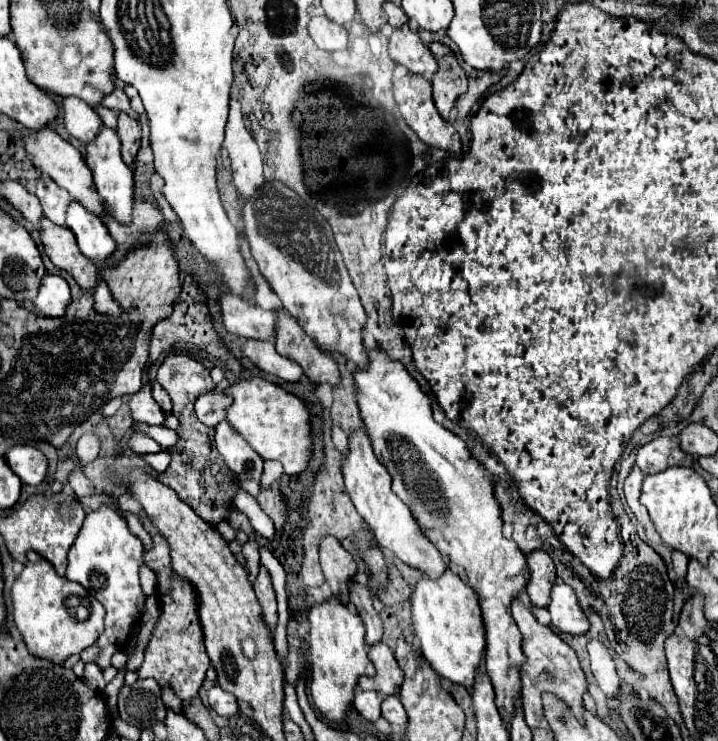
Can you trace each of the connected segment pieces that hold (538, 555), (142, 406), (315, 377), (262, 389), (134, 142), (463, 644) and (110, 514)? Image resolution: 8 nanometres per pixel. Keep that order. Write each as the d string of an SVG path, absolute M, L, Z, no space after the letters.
M535 550L527 556L527 564L531 568L531 580L527 584L527 594L533 606L547 608L549 606L549 592L555 584L555 564L551 556L543 550Z
M143 384L143 388L129 398L129 412L133 420L139 424L149 424L149 426L163 424L163 410L151 396L151 384Z
M279 310L277 318L277 336L275 336L277 352L293 362L297 362L305 376L315 384L331 384L337 386L341 380L337 362L331 356L325 356L305 332L297 320L287 316L287 312Z
M265 378L241 380L231 384L225 392L235 398L233 406L227 408L229 424L233 424L263 460L279 460L289 476L301 474L309 466L313 454L311 414L301 398Z
M125 112L119 114L119 126L117 126L117 134L123 142L123 160L131 166L135 156L137 156L137 150L141 146L141 126L135 118L129 118Z
M445 570L443 576L431 580L423 576L413 594L413 628L421 642L421 652L431 664L431 668L451 680L453 684L461 684L465 688L473 686L475 672L479 668L481 656L485 652L485 622L481 616L479 596L473 588L463 584L451 570Z
M99 506L97 510L89 512L75 544L69 550L69 566L67 566L69 580L89 588L89 576L93 572L105 576L105 590L93 592L93 596L107 610L105 632L97 640L97 644L101 646L97 666L101 670L109 666L109 660L117 652L117 646L129 642L133 626L145 612L145 596L139 584L139 566L143 564L141 556L143 556L141 540L129 530L125 516L115 506Z

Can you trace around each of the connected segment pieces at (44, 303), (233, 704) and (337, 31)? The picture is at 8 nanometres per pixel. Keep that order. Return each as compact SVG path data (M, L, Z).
M45 274L41 290L33 302L43 312L43 316L61 318L67 312L67 306L71 304L69 284L61 276Z
M213 686L213 688L209 690L209 704L211 704L211 708L213 708L219 716L225 716L225 718L231 718L231 716L237 714L237 710L239 710L235 696L229 694L229 692L225 692L225 690L219 688L219 686Z
M315 16L309 22L309 34L313 42L327 52L335 50L345 50L347 48L347 30L327 16Z

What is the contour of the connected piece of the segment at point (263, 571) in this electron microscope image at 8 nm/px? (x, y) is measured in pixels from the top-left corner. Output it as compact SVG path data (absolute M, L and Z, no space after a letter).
M263 564L259 566L259 574L257 574L253 588L255 588L257 600L263 608L263 620L267 622L269 630L273 630L277 624L277 602L275 602L275 590L271 586L271 574Z

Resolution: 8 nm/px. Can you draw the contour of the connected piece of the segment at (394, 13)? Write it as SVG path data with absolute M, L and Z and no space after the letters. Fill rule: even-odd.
M385 2L385 12L389 16L389 24L395 28L389 38L389 56L409 72L431 78L437 72L437 60L421 42L419 34L411 32L405 12L393 2Z

